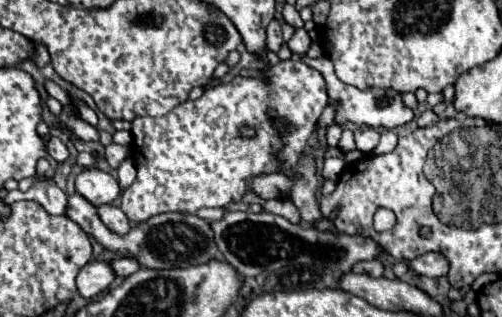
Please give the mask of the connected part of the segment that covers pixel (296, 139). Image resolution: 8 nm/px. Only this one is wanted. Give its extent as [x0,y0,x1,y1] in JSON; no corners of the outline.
[121,61,327,225]

